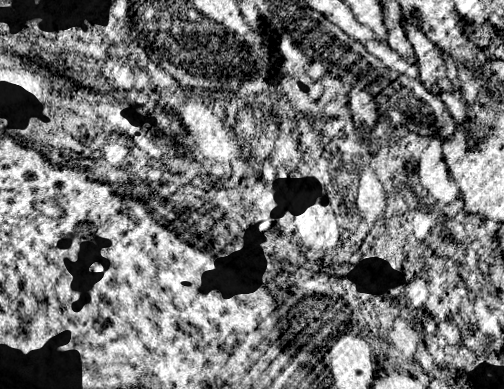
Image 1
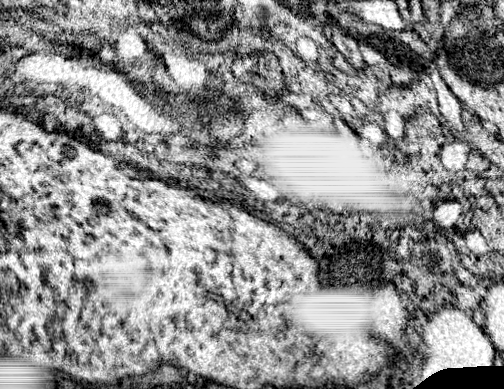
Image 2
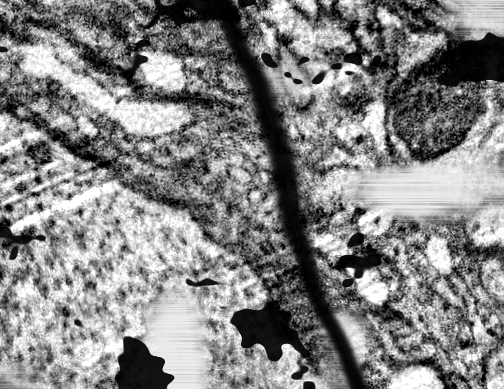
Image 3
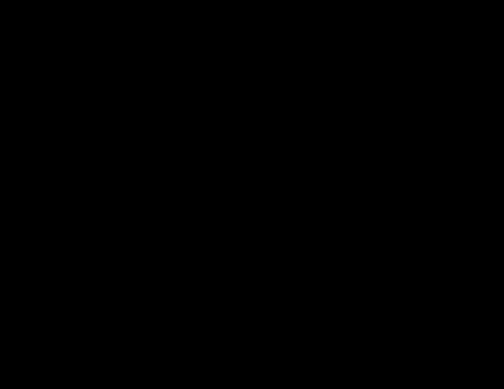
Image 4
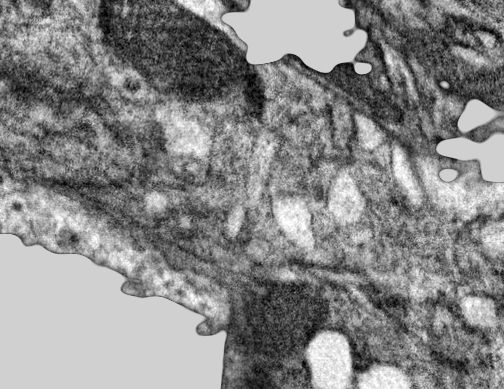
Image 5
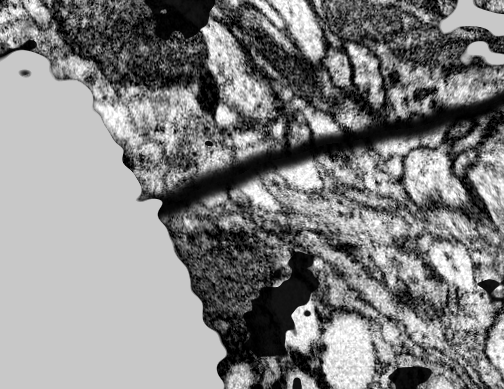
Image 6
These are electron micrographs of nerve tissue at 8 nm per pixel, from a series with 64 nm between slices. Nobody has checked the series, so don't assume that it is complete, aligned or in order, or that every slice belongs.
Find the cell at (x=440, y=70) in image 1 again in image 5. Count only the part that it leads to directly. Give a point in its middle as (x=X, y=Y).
(x=403, y=81)

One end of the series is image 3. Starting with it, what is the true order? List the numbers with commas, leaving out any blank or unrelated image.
3, 2, 1, 5, 6

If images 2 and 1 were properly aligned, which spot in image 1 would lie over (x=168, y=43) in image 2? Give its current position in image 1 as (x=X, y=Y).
(x=165, y=76)

